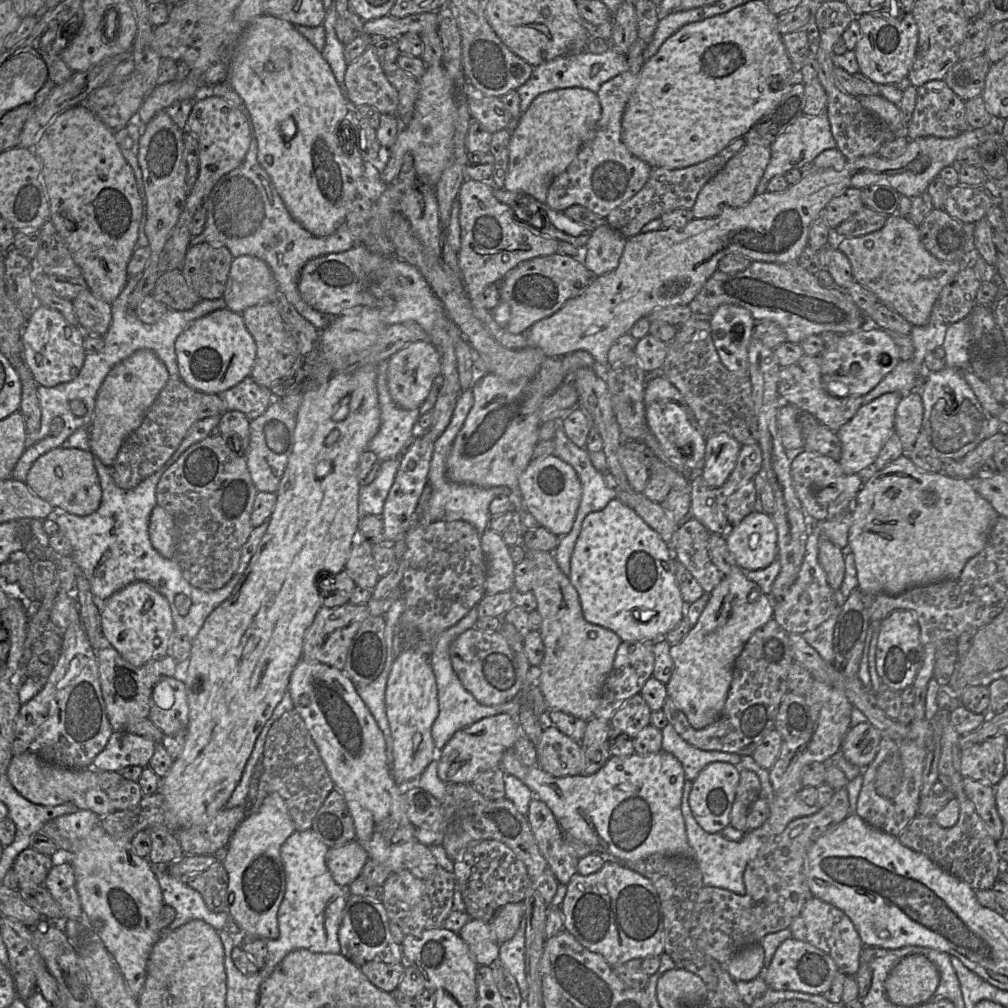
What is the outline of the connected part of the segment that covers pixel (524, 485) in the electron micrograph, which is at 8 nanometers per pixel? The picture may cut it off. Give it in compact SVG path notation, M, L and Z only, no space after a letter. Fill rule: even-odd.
M555 455L532 459L519 477L519 487L524 511L531 513L540 526L558 537L571 531L582 498L581 483L572 466Z

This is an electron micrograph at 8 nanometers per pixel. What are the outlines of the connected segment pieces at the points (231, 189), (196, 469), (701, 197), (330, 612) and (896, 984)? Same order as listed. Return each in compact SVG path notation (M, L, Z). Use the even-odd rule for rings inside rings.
M251 120L247 124L251 141L246 156L237 168L219 179L204 200L203 206L207 213L204 230L198 236L191 237L189 244L223 245L233 258L251 255L262 259L270 267L279 291L302 317L316 329L323 330L333 317L315 310L304 301L298 290L301 269L313 258L349 250L354 246L355 240L346 223L340 225L331 235L316 237L291 217L270 177L257 161L257 141Z
M219 434L216 437L209 436L204 440L189 446L164 472L156 488L157 505L164 508L172 515L174 519L176 528L176 561L179 564L182 575L193 587L206 591L220 589L232 578L238 569L242 549L253 530L253 526L251 524L251 512L255 496L257 495L258 491L252 482L245 457L243 455L239 455L237 452L234 452L229 448L226 438L230 436L231 435L223 434Z
M746 143L701 189L692 207L694 218L714 218L719 216L725 207L739 208L746 205L756 195L757 186L770 157L770 145Z
M399 586L382 599L371 599L366 604L354 605L349 602L336 608L321 606L305 633L302 659L316 661L342 671L351 642L363 622L370 616L384 616L401 596L403 590L402 586Z
M914 954L904 957L889 972L884 988L892 1003L914 1007L931 999L939 981L935 964L923 955Z

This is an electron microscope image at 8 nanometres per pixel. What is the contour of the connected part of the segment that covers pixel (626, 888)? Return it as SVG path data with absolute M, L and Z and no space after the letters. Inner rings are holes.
M605 857L603 867L590 875L576 873L567 885L565 897L560 906L564 929L591 952L600 954L611 965L623 965L635 958L659 957L665 952L664 923L661 902L652 882L640 873L620 865L623 861Z

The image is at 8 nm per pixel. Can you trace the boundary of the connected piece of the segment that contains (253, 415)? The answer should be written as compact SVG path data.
M251 377L218 394L227 410L237 410L251 421L262 415L275 399L270 388L257 384Z

